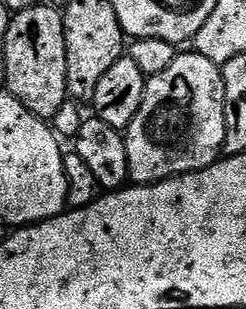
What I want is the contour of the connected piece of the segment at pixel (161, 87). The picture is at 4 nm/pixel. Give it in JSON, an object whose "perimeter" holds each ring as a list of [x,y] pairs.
{"perimeter":[[[180,52],[173,63],[169,63],[169,67],[161,71],[161,75],[147,78],[141,107],[137,107],[137,115],[133,115],[133,123],[129,123],[125,136],[129,155],[129,178],[137,185],[151,185],[155,181],[164,181],[166,177],[196,173],[214,165],[220,160],[225,143],[225,83],[222,68],[200,53]]]}

